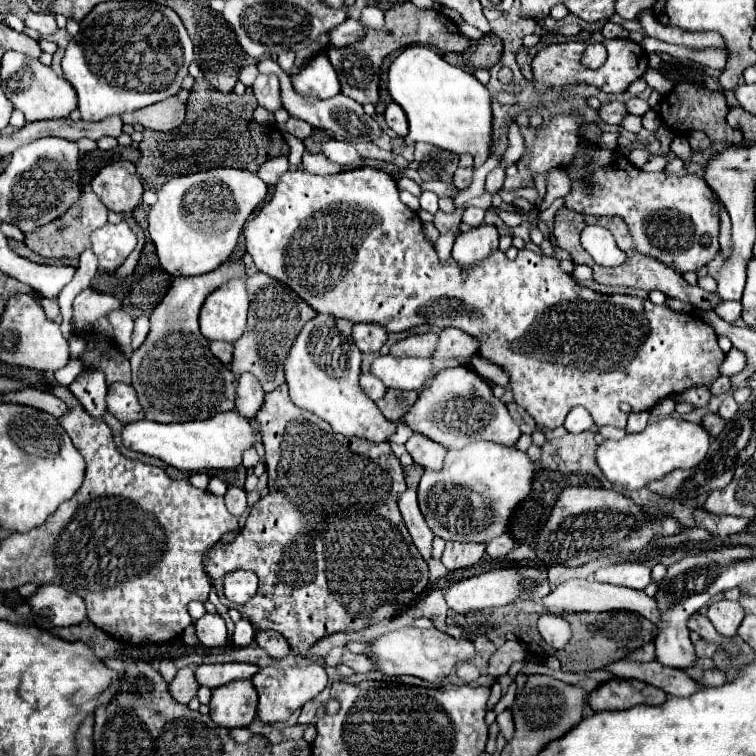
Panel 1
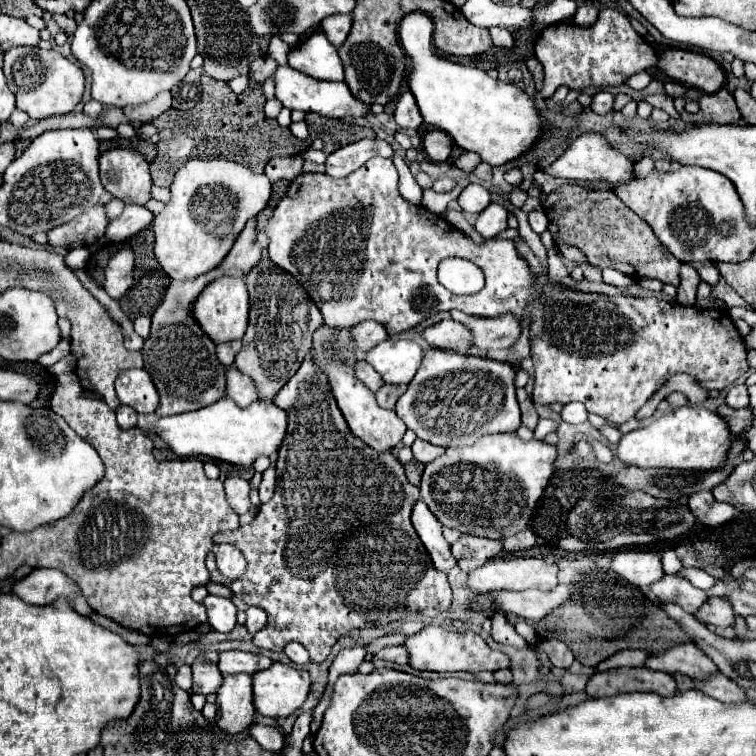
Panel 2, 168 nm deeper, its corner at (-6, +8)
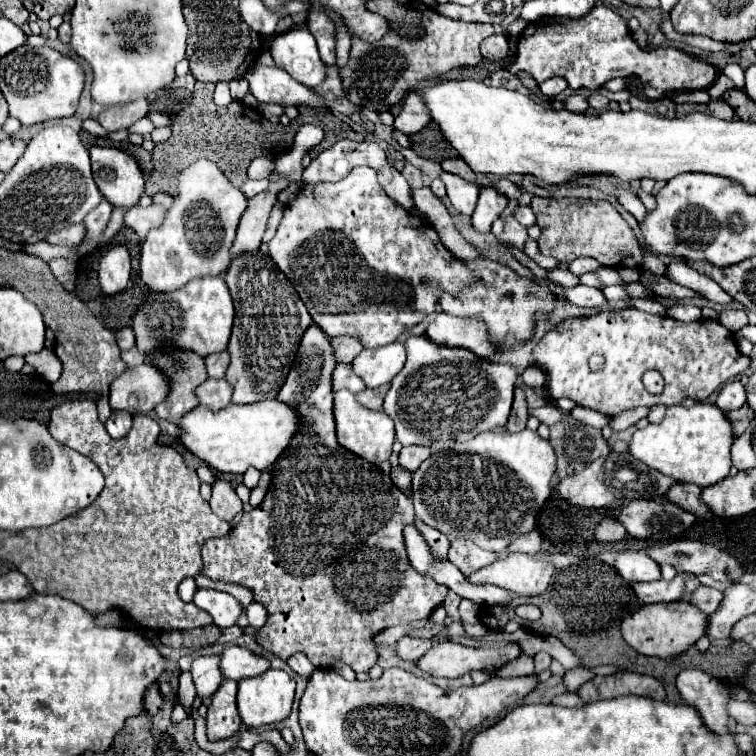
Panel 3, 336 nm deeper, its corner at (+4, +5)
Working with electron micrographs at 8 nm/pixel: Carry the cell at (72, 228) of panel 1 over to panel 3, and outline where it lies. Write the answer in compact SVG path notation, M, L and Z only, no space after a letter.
M74 223L70 227L64 227L64 229L56 231L56 233L50 233L46 237L46 241L52 243L52 245L78 245L84 237L86 237L84 223Z

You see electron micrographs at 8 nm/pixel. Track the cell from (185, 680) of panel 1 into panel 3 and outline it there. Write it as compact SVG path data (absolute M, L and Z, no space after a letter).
M220 655L210 657L196 657L190 667L196 693L198 697L210 697L222 683L222 671L220 671Z

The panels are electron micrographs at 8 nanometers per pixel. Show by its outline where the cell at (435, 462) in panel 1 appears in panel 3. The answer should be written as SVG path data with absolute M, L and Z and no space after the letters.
M420 445L402 447L402 451L400 451L400 465L406 471L416 471L420 467L420 463L426 461L430 455L432 455L430 447L420 447Z

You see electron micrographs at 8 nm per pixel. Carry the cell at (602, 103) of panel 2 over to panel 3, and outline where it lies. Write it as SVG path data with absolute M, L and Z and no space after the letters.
M572 95L572 97L568 97L568 99L564 101L564 105L566 105L566 109L572 111L572 113L586 113L586 109L590 107L590 105L588 105L588 99L586 99L584 95Z

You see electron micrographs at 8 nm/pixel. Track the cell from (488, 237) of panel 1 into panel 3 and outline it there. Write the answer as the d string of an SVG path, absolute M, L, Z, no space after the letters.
M486 187L480 191L480 197L478 197L478 205L476 205L476 211L472 215L472 227L478 231L478 233L490 233L490 227L494 223L494 219L500 217L500 213L504 211L508 199L506 195Z

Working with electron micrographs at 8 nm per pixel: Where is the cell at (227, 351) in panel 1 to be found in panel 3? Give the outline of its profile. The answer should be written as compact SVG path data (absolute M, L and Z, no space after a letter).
M220 351L220 353L212 353L208 355L206 359L206 369L208 369L208 377L224 377L226 369L228 369L228 363L230 363L230 355L228 351Z

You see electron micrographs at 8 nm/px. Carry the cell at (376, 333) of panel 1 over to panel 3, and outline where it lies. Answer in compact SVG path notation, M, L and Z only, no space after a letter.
M342 335L342 337L332 339L332 349L334 349L334 355L336 355L336 361L338 361L338 363L352 363L352 359L354 359L364 347L362 347L362 343L360 343L356 337Z

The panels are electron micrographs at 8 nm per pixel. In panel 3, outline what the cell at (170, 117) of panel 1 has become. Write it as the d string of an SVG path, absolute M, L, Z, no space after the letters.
M138 99L126 105L116 105L108 107L98 115L98 123L106 131L118 131L118 129L128 129L132 123L142 119L150 111L150 101L148 99Z

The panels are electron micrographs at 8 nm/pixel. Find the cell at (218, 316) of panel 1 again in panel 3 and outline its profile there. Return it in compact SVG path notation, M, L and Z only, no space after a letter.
M210 277L192 281L172 293L150 293L134 315L132 329L136 329L136 347L140 347L144 353L152 353L156 349L156 339L166 337L172 345L196 351L198 355L206 357L228 347L232 321L234 303L230 291L222 277Z

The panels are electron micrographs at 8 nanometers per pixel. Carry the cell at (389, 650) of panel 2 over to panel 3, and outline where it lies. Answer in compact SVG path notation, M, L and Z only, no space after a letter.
M402 637L396 645L394 651L402 661L416 661L420 659L418 655L424 655L424 651L428 649L428 643L432 643L432 639L412 639L412 637Z

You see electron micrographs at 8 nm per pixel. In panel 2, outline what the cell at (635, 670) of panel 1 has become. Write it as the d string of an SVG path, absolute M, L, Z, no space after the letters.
M714 674L710 676L708 680L704 682L694 682L696 688L720 702L726 702L726 704L736 704L736 702L744 702L748 700L748 694L744 688L740 688L736 682L732 682L730 678L726 678L724 674Z

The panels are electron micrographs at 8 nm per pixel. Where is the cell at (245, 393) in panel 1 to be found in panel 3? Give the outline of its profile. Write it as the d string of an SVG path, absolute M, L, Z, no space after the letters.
M208 379L196 389L196 395L200 399L200 405L206 405L212 409L222 409L230 403L232 391L234 389L230 383L226 383L226 379Z

